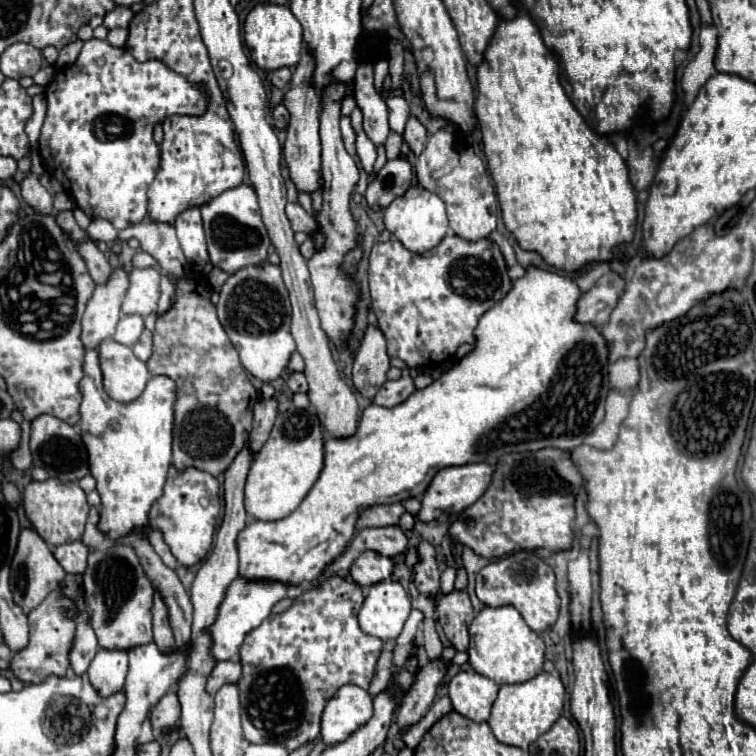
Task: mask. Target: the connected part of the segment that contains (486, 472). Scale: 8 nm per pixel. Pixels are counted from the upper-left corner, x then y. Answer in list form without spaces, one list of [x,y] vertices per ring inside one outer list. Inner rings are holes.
[[[471,463],[471,465],[463,465],[463,467],[445,467],[443,471],[439,471],[439,475],[435,475],[435,479],[429,485],[429,491],[423,493],[421,509],[415,517],[419,521],[429,523],[429,521],[435,521],[441,513],[461,513],[471,503],[475,503],[483,495],[483,491],[489,487],[493,469],[495,467],[491,467],[487,463]]]

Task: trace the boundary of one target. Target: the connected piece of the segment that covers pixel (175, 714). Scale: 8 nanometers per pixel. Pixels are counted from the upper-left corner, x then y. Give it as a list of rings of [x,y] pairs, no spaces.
[[[169,691],[151,711],[151,723],[155,729],[167,729],[167,727],[173,727],[179,717],[181,717],[181,711],[177,711],[177,707],[181,709],[179,705],[179,699],[177,699],[177,693],[175,691]]]

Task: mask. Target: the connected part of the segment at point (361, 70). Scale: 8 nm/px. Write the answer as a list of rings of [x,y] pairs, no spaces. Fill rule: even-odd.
[[[360,63],[353,83],[355,101],[363,111],[363,131],[375,145],[383,145],[391,129],[387,123],[387,105],[375,91],[371,63]]]

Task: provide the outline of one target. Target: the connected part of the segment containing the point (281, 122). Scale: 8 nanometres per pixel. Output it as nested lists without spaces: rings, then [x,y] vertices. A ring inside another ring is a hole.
[[[283,103],[275,107],[273,121],[275,121],[275,127],[279,127],[279,129],[285,129],[287,127],[287,123],[289,123],[289,111],[287,111],[287,107]]]

